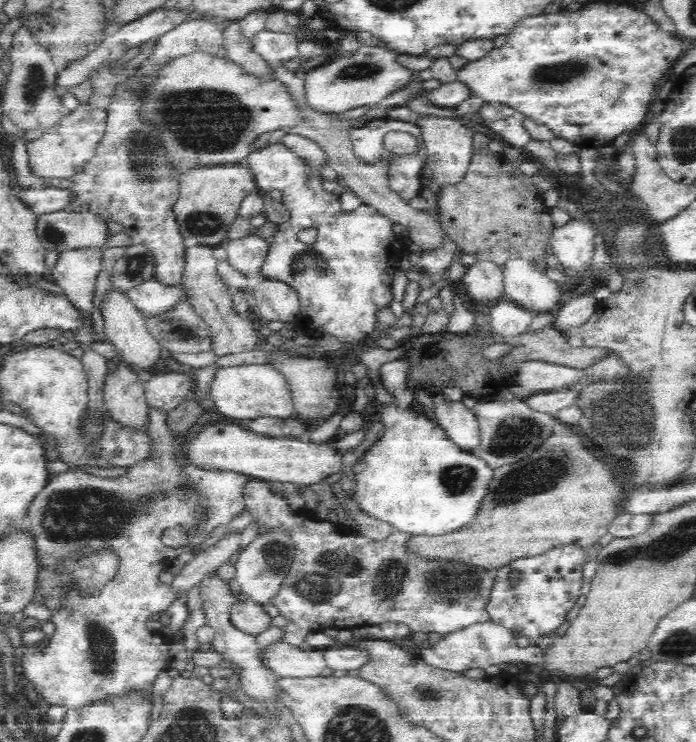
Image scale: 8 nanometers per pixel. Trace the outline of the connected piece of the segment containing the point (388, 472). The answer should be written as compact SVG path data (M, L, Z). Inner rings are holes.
M400 359L388 362L378 370L378 378L382 380L389 394L395 398L395 402L386 404L377 418L385 425L383 436L351 467L354 472L354 492L350 499L360 513L387 522L392 528L408 536L438 536L454 532L460 526L466 526L476 516L478 504L484 499L487 486L492 480L493 470L480 457L458 450L458 447L446 439L446 433L435 421L430 421L421 411L409 409L408 406L415 402L414 392L404 387L408 372L406 362Z

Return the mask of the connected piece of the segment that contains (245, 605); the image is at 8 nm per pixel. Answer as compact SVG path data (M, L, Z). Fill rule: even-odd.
M252 600L236 601L230 608L230 625L236 631L256 637L268 630L271 617L262 606Z

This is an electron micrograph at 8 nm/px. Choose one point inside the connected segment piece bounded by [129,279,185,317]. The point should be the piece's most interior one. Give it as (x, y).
(150, 297)

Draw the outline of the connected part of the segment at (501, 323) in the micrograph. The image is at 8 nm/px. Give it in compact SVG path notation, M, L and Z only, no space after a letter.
M507 298L492 302L488 308L488 319L493 332L508 338L528 330L530 322L536 316L533 311L522 308Z

